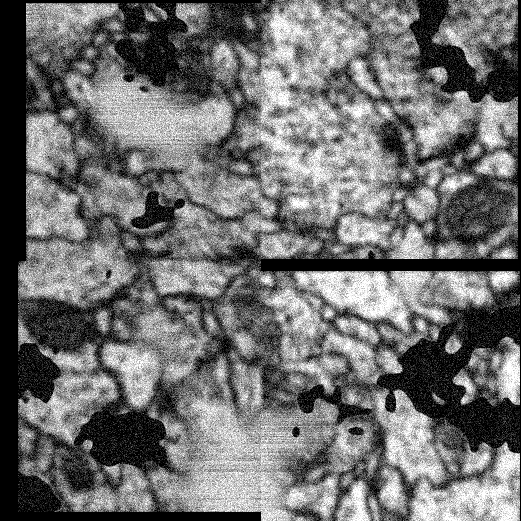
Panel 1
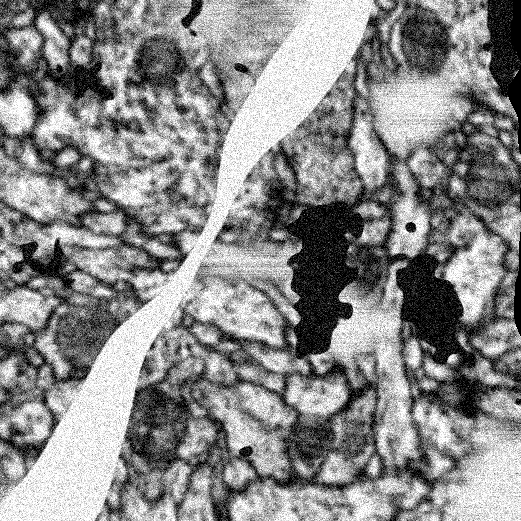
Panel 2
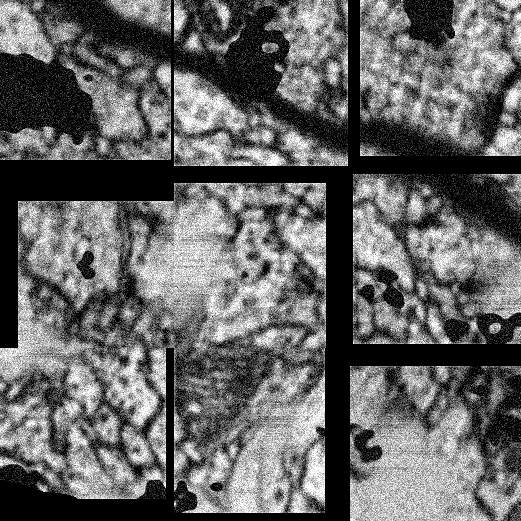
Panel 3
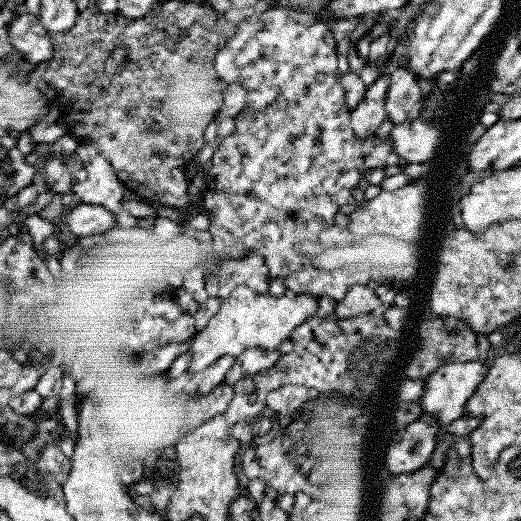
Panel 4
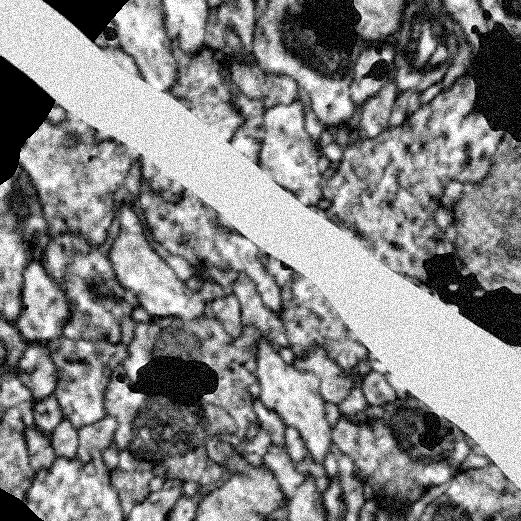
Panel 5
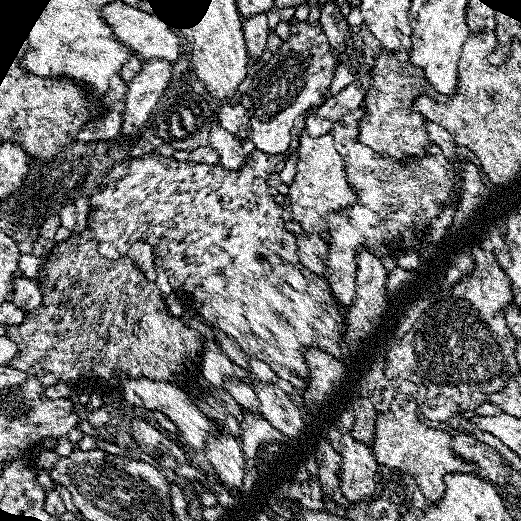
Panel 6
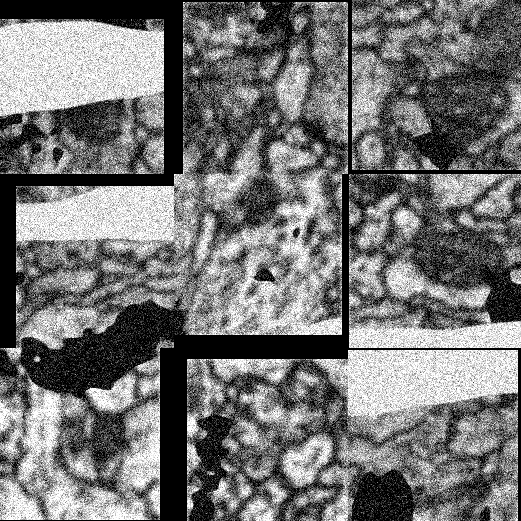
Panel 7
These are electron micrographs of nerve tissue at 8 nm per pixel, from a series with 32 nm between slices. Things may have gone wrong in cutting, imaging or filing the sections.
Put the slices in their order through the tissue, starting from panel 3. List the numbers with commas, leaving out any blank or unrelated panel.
3, 5, 4, 6, 1, 7, 2

